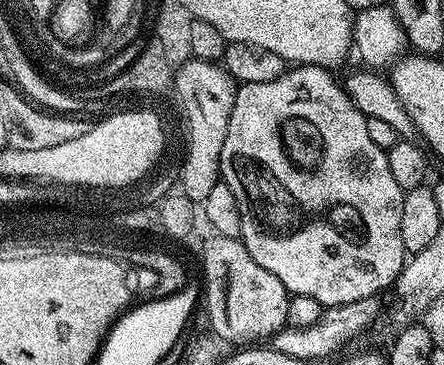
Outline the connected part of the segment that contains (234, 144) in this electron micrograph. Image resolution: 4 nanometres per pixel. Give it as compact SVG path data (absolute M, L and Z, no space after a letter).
M295 65L288 68L277 79L269 79L269 83L249 83L239 85L235 91L233 111L229 115L229 127L225 135L225 143L221 147L219 175L229 191L237 198L237 207L241 207L241 240L243 245L265 267L265 271L273 271L277 279L287 288L288 294L300 297L309 295L309 299L317 299L325 307L357 303L357 299L379 297L382 289L396 284L399 272L405 264L405 250L401 243L401 207L405 190L393 179L393 171L389 171L387 150L377 147L373 139L369 139L367 117L351 101L350 95L342 84L335 82L334 72L330 68L315 65Z

